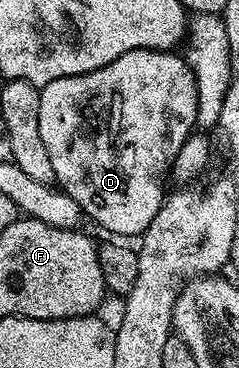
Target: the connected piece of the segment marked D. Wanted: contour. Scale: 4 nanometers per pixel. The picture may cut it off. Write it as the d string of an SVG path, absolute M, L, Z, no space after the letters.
M141 48L132 50L128 54L120 54L116 62L108 62L108 66L92 70L83 76L65 76L56 78L52 82L41 85L40 88L40 114L38 125L40 126L40 138L52 158L52 170L57 187L75 199L87 217L94 219L102 228L107 228L110 234L118 238L130 238L126 236L141 237L142 233L156 218L164 199L162 192L162 179L174 167L174 159L180 154L184 142L195 131L197 125L197 82L190 65L181 55L170 50L157 48Z

